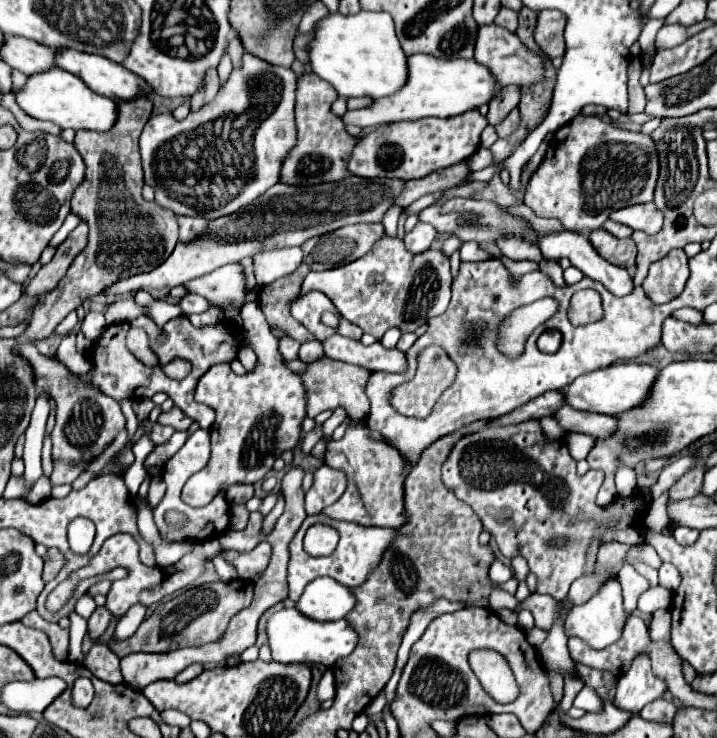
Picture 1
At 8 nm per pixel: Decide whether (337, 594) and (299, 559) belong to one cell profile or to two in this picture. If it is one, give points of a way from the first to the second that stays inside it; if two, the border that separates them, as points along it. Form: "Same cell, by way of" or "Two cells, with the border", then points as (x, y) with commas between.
Two cells, with the border (295, 603), (302, 596), (306, 585), (320, 577), (331, 577), (334, 581), (350, 588)

